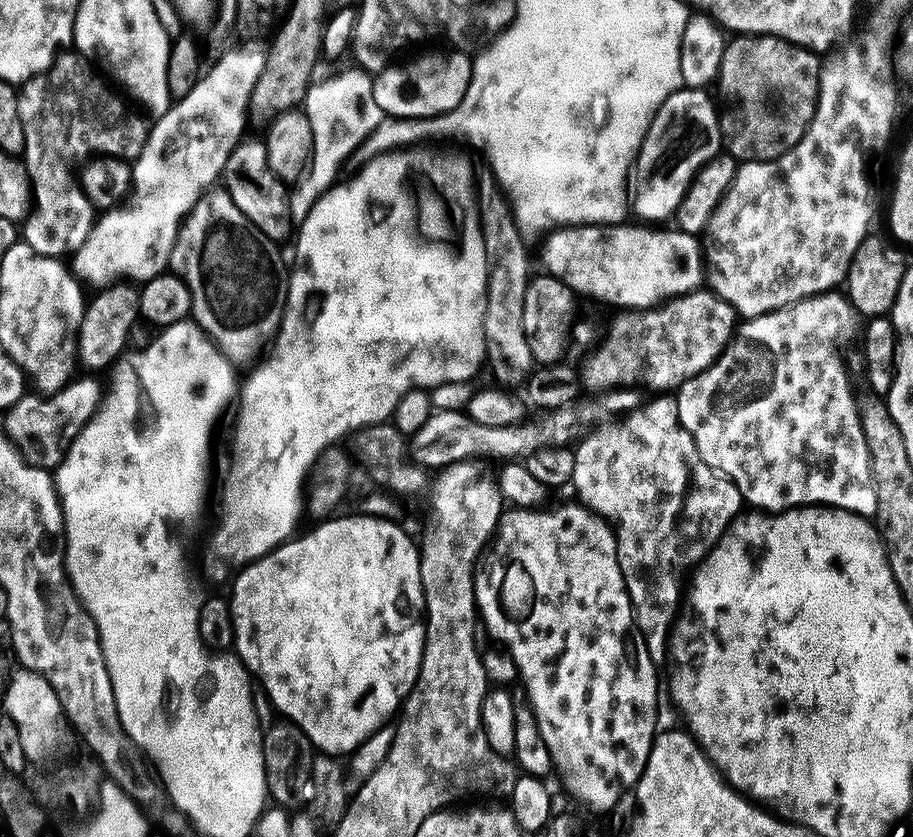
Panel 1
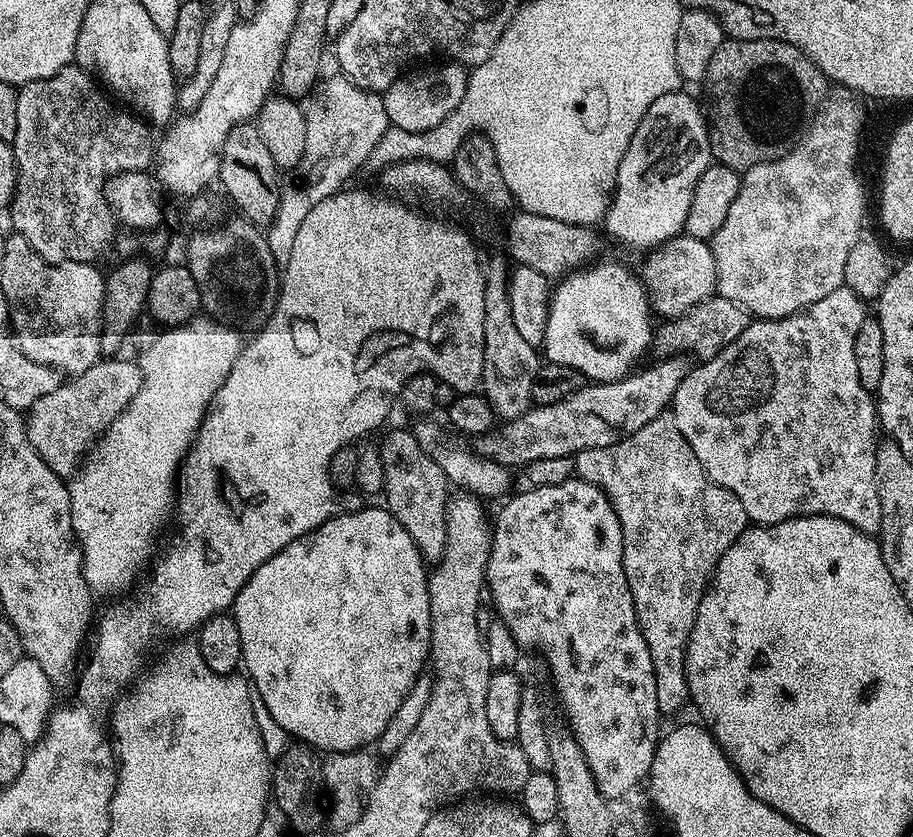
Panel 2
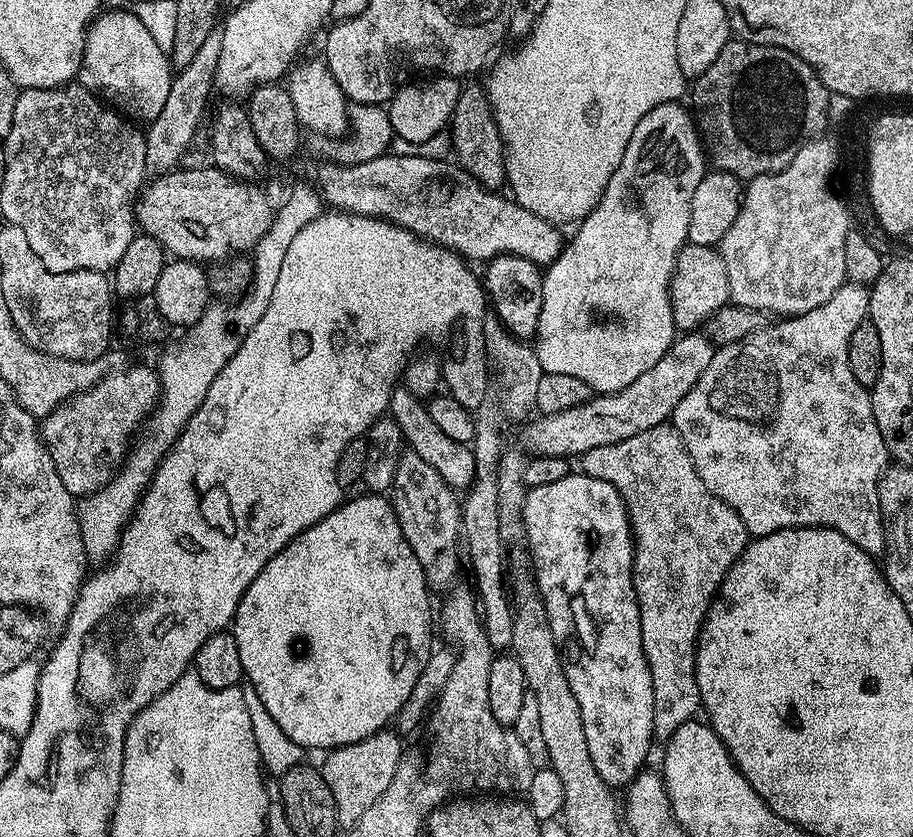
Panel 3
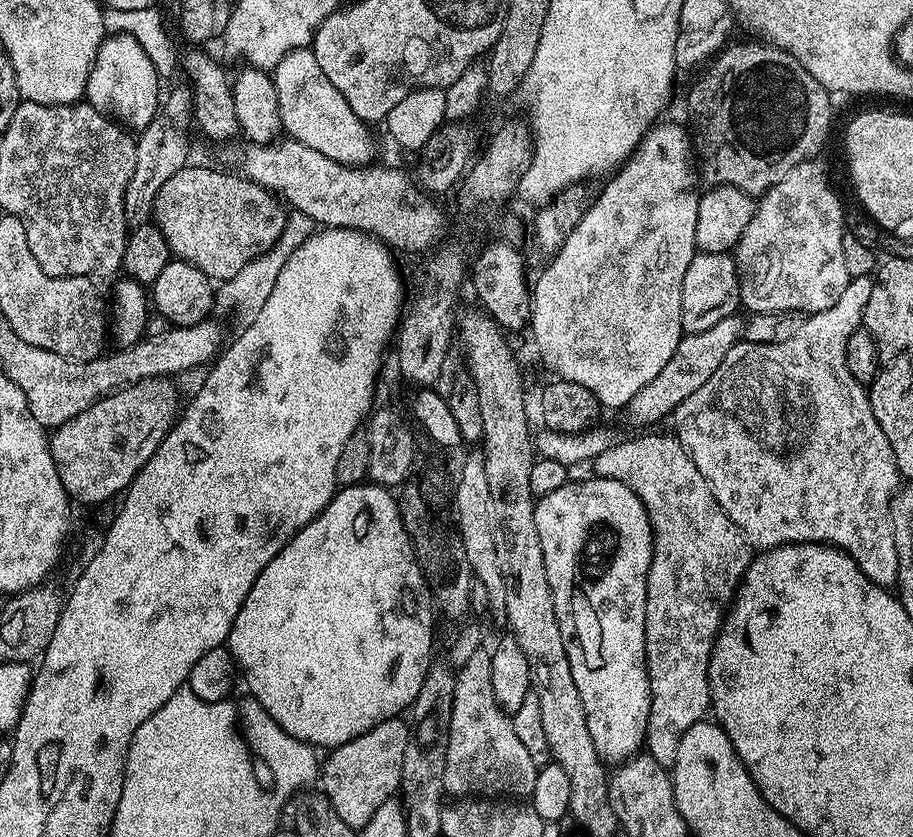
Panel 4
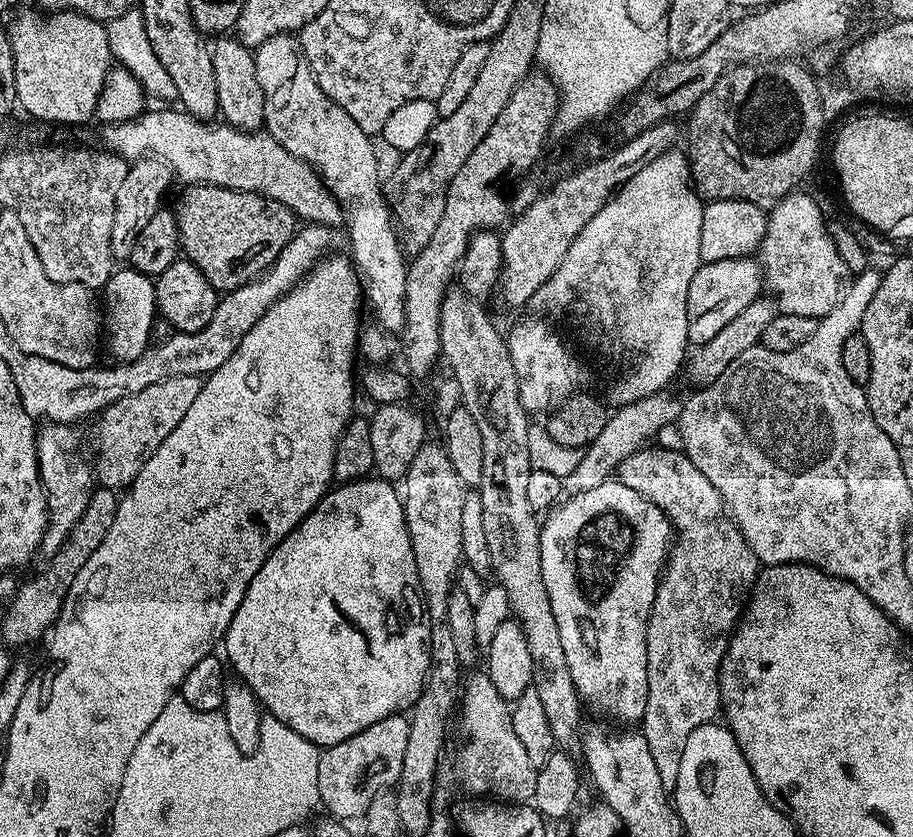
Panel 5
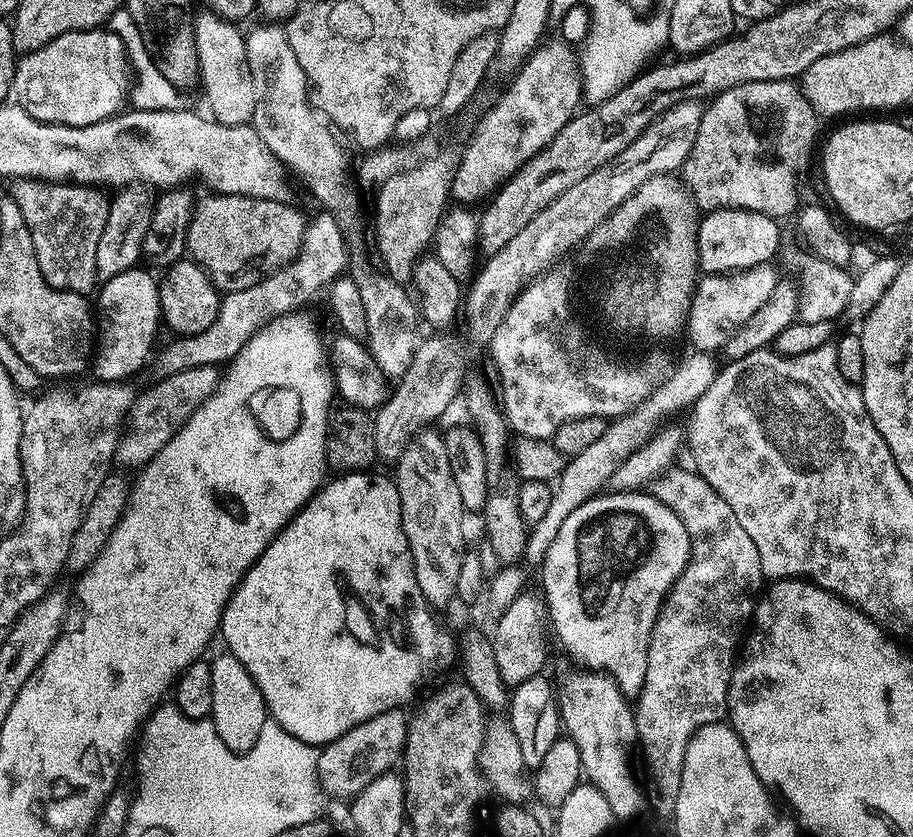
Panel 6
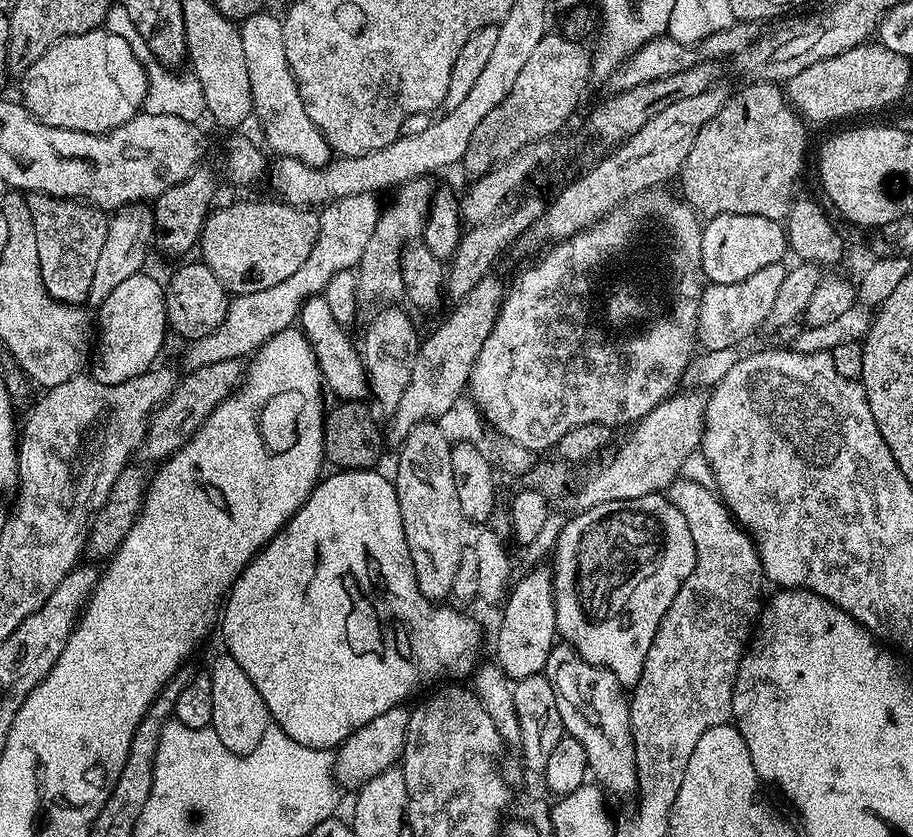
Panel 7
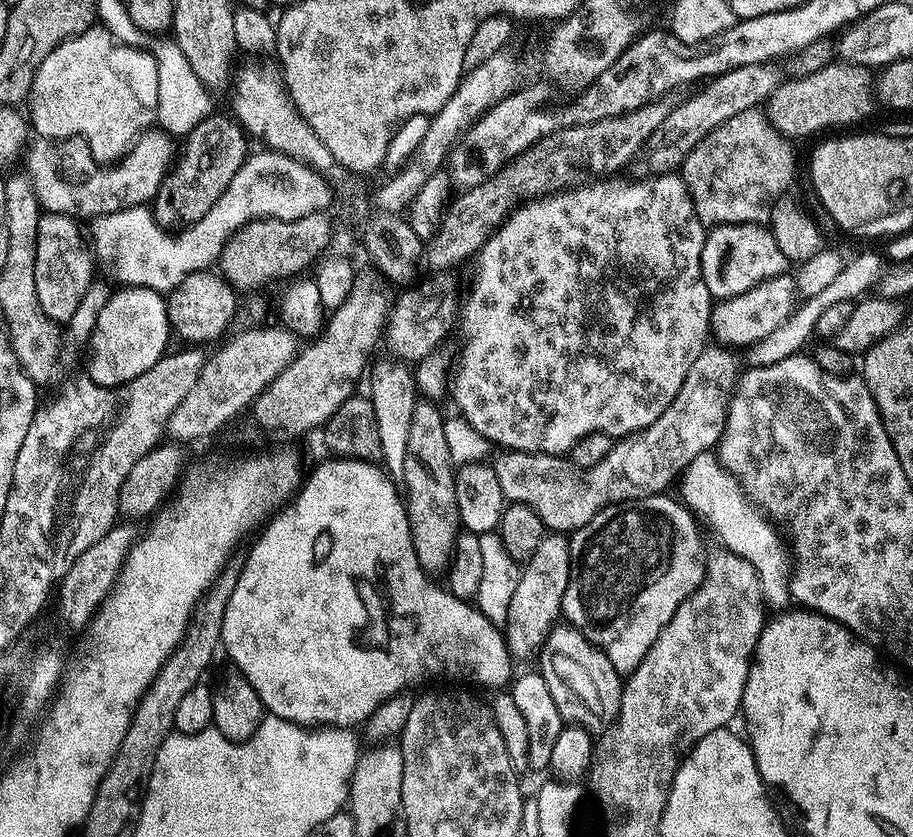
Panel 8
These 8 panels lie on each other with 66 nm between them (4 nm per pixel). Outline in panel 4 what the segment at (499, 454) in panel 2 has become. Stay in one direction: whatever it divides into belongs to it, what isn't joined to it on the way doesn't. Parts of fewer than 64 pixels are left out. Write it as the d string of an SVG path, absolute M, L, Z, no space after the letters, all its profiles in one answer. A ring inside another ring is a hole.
M732 313L727 316L728 324L718 322L718 326L702 334L685 335L678 342L678 350L674 350L674 358L670 358L670 362L662 366L662 371L650 382L646 382L646 386L642 386L642 390L638 390L634 398L630 398L626 407L629 422L637 424L640 427L637 429L644 430L647 429L644 428L647 424L656 424L667 416L669 419L675 413L676 407L686 398L690 398L690 394L694 394L694 390L698 390L698 386L702 386L702 382L706 382L706 378L710 378L710 374L718 370L718 366L722 366L722 358L728 350L741 341L744 320L739 316L739 313Z

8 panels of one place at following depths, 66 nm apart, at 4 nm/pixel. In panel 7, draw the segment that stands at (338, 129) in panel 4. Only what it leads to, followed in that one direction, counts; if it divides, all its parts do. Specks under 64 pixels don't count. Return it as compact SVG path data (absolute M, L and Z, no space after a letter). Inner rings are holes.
M267 11L260 12L239 25L242 51L246 54L246 70L250 70L255 119L260 119L260 128L277 157L289 156L311 168L325 167L330 160L328 140L318 126L310 122L310 114L306 114L300 88L284 49L281 21L268 15ZM384 306L372 322L362 344L364 365L367 367L367 379L371 395L388 410L396 407L402 398L407 383L410 382L411 367L414 366L416 352L422 341L421 334L416 333L412 320L400 309L400 306Z

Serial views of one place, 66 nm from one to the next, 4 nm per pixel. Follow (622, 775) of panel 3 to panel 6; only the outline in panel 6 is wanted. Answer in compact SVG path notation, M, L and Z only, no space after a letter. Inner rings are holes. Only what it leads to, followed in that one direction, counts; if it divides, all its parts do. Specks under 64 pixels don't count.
M633 490L631 492L605 491L603 494L597 494L592 499L582 502L566 518L561 529L558 530L558 534L555 535L554 542L550 543L550 548L546 551L546 556L538 573L544 579L544 596L542 595L542 600L546 605L547 619L552 619L552 624L556 627L556 636L560 639L561 646L580 663L577 665L611 676L620 688L623 696L629 698L639 696L642 686L646 682L648 637L651 636L654 630L654 622L658 618L664 599L668 596L668 591L672 589L674 582L680 577L682 570L688 564L691 549L690 534L686 530L686 526L682 526L682 518L678 518L678 514L674 514L674 510L670 510L670 506L658 502L658 498L654 498L644 490Z

